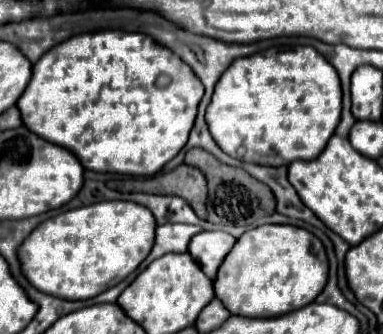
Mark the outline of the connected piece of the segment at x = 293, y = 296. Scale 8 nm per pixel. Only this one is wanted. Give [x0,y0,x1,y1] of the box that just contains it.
[215,225,327,317]

